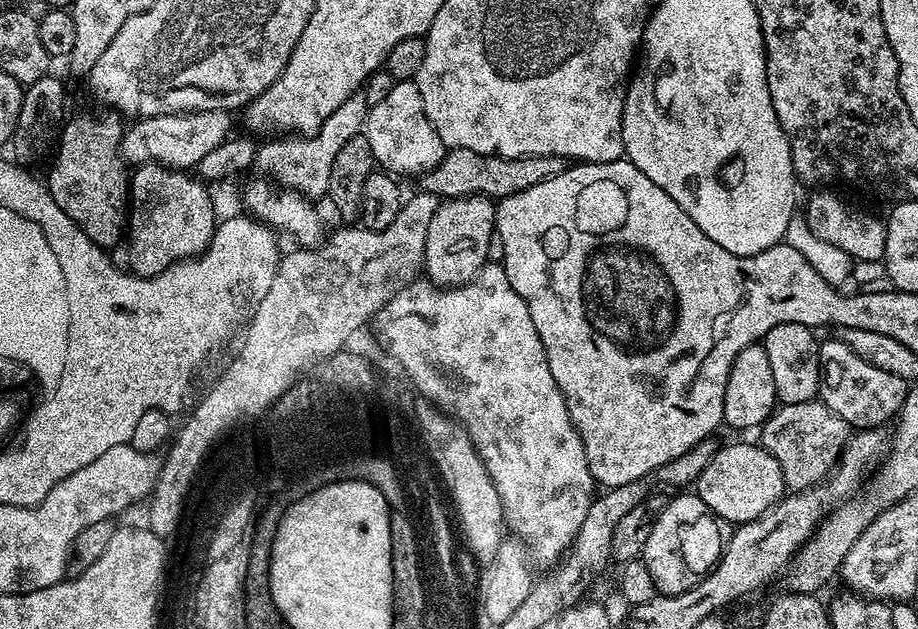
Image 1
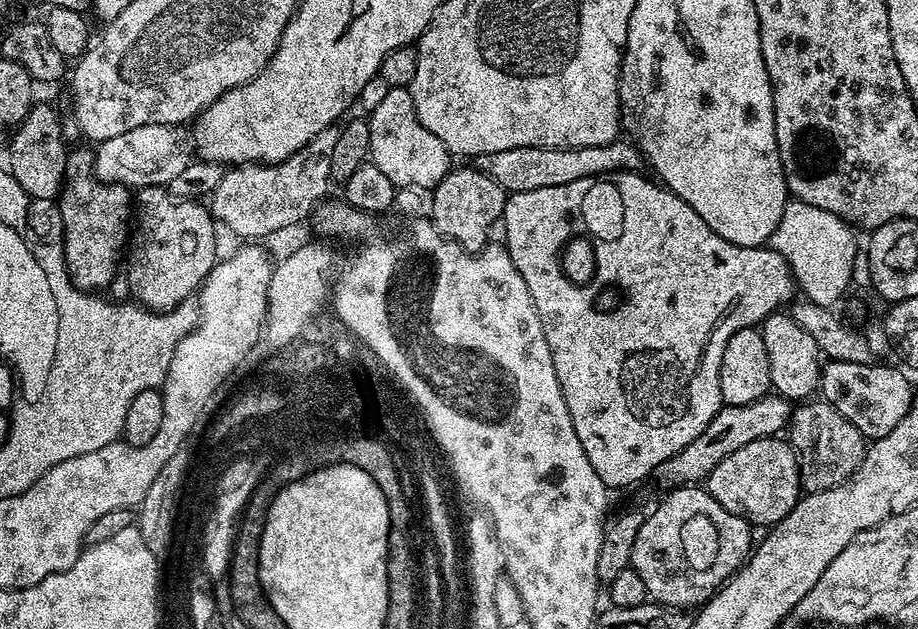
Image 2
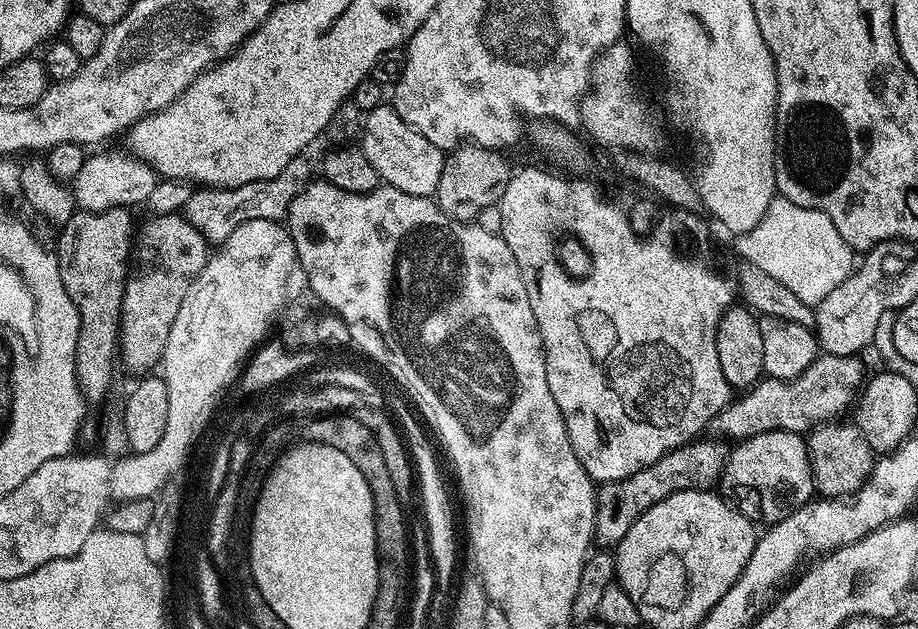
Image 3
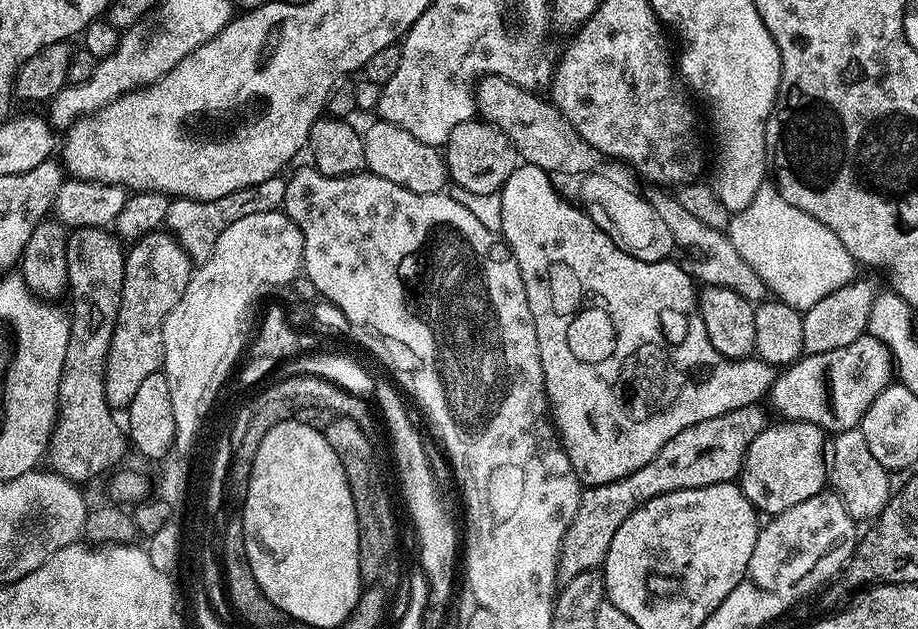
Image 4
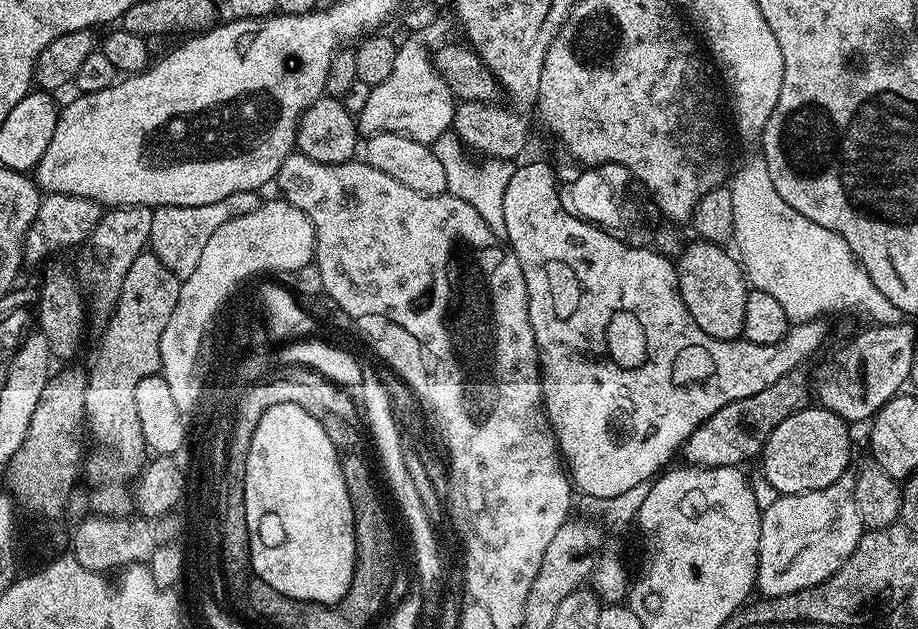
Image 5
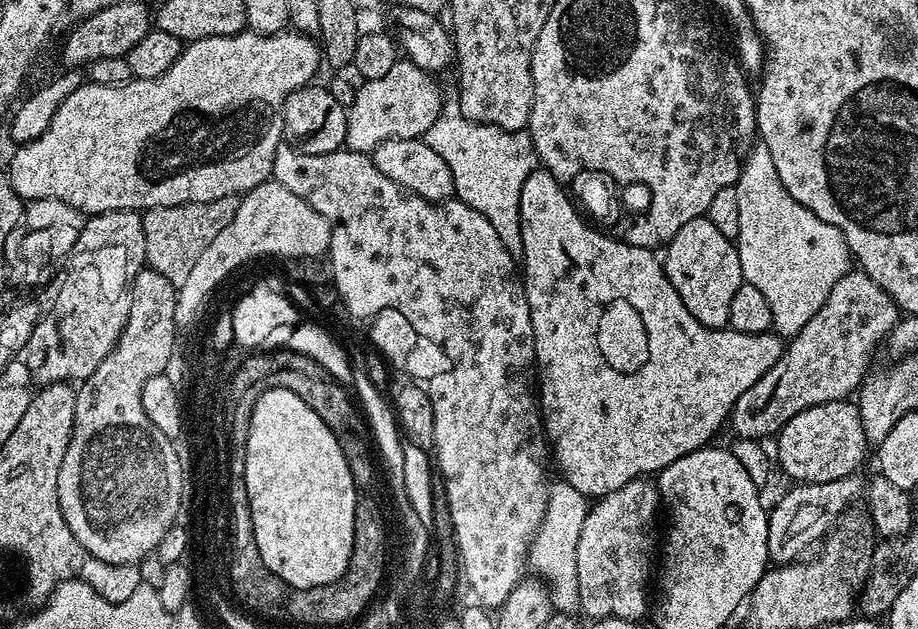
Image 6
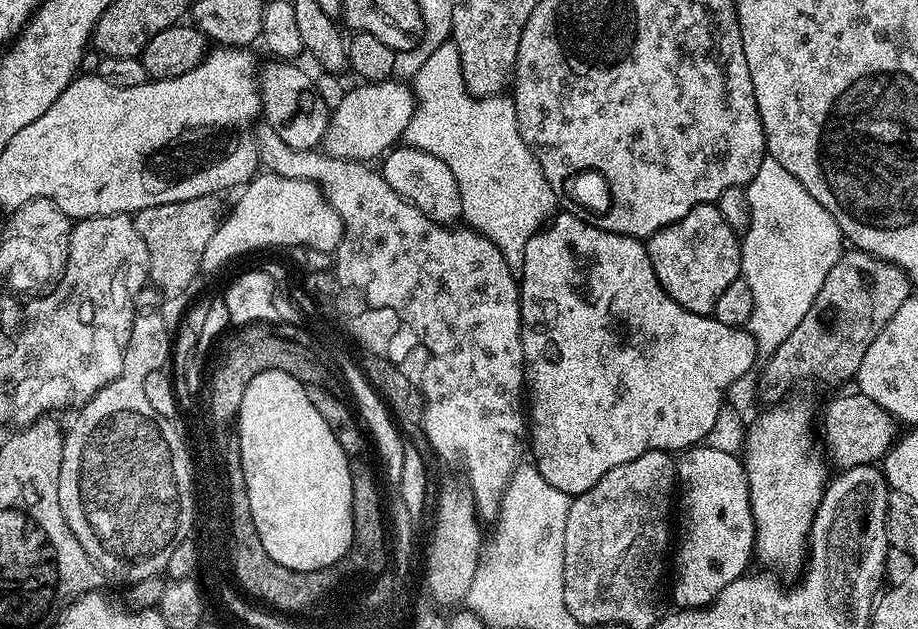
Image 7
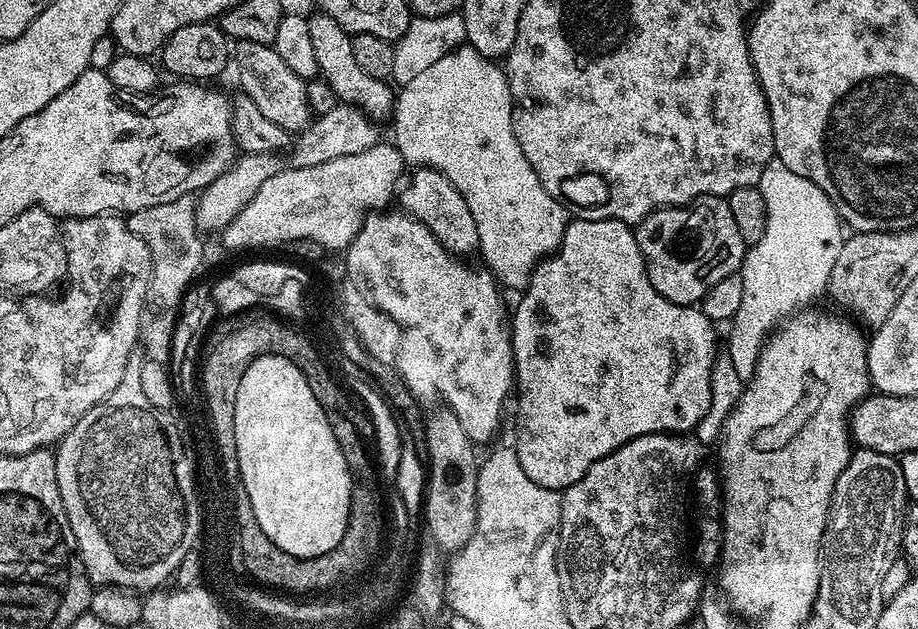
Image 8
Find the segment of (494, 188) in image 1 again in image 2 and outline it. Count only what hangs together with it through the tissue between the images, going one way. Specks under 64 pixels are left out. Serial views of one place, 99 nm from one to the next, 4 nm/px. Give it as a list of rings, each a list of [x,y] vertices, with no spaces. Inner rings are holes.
[[[618,138],[606,146],[581,148],[522,146],[514,150],[498,150],[494,154],[475,157],[474,164],[480,171],[494,178],[494,182],[498,182],[498,186],[502,186],[505,192],[511,194],[526,190],[542,190],[542,186],[566,186],[566,182],[578,182],[578,178],[605,176],[607,172],[640,172],[642,157],[635,143]]]

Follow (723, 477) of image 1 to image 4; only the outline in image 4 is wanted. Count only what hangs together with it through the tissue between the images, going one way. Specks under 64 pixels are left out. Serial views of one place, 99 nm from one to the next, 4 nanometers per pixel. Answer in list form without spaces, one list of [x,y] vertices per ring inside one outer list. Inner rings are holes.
[[[801,420],[769,423],[762,434],[754,438],[750,450],[746,450],[738,477],[738,486],[744,497],[752,503],[757,513],[764,515],[765,512],[768,518],[813,498],[825,491],[827,484],[826,433],[824,429]]]

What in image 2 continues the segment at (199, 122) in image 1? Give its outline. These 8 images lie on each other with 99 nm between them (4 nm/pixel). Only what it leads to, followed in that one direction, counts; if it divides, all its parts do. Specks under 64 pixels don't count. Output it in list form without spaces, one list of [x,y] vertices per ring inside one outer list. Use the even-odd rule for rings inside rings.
[[[151,124],[138,126],[138,130],[126,130],[126,134],[117,134],[95,145],[96,176],[107,184],[120,184],[129,190],[142,188],[162,188],[168,185],[177,174],[182,174],[186,166],[194,159],[194,149],[189,133],[183,127],[171,124]]]

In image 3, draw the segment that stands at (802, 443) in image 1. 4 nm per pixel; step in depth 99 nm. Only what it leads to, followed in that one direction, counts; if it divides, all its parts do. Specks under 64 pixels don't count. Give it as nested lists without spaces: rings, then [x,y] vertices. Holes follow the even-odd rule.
[[[829,422],[817,424],[807,433],[808,457],[812,467],[812,482],[815,491],[824,498],[848,498],[857,492],[872,472],[874,453],[862,438],[855,423]]]

